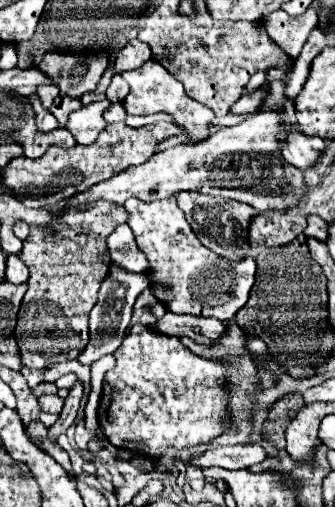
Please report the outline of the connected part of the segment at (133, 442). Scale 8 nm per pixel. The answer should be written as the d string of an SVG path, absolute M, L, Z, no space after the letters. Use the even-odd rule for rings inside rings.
M134 324L128 330L128 336L124 336L124 344L114 352L116 368L106 372L102 382L98 418L100 418L100 428L110 444L130 454L150 454L158 462L168 448L190 450L194 446L210 444L226 428L234 428L228 412L230 390L224 380L224 374L228 374L230 364L226 360L220 362L206 360L182 346L179 338L150 330L142 324Z

